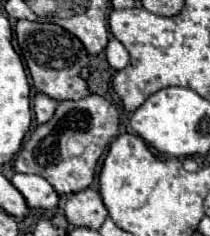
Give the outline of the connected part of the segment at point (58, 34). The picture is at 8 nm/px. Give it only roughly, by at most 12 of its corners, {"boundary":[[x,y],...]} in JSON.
{"boundary":[[18,20],[16,40],[38,92],[90,94],[88,54],[52,22]]}

